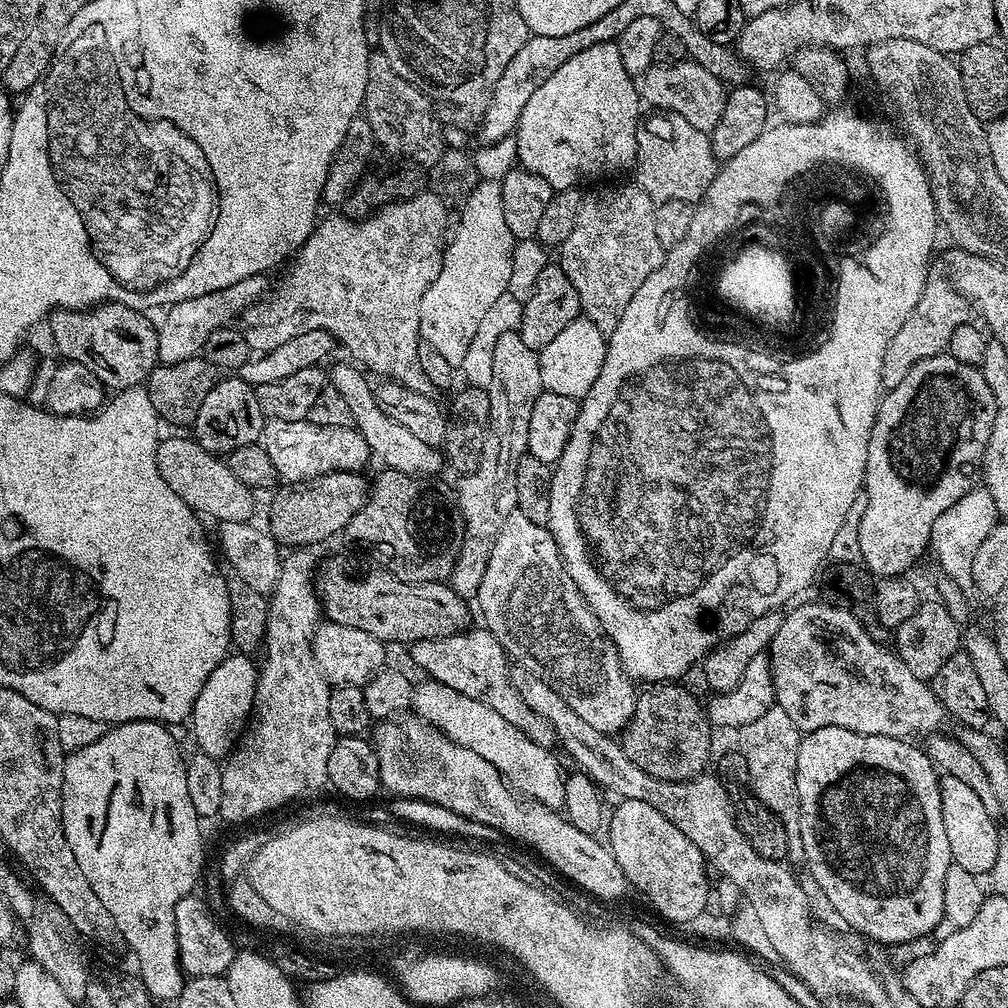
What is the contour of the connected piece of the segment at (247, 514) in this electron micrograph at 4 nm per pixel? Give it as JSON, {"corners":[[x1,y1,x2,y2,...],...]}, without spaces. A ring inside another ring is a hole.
{"corners":[[191,435,188,436,168,436,156,445,156,461,158,462,158,474,162,474,166,486,186,502,186,506,193,508,201,517,209,516,213,522,242,522,243,520,251,521,252,517,252,496,253,489,248,488,242,482,238,482,238,477,234,475,234,470,219,455,207,452,196,439]]}

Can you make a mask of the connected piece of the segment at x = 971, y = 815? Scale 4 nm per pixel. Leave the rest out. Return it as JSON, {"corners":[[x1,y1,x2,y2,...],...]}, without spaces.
{"corners":[[944,774,940,776,940,797,942,798,942,826,946,826,946,838,950,842,952,863,970,870,978,878,989,875,998,856,1002,832,996,829,992,816,988,813,989,805,962,778]]}

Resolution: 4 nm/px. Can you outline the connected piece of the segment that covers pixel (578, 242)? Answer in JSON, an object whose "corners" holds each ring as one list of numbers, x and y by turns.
{"corners":[[635,182,600,188,581,199,578,226,574,226,574,230,570,230,570,238,559,245,558,263,570,282,574,282,574,290,578,290,582,316,594,322,594,326,598,326,605,334,611,334,614,326,618,326,622,310,626,310,630,298,634,298,634,290,638,290,638,286,642,286,642,282,646,282,646,278,660,268,665,258,666,250,658,242,658,234,654,230,655,213,656,204]]}

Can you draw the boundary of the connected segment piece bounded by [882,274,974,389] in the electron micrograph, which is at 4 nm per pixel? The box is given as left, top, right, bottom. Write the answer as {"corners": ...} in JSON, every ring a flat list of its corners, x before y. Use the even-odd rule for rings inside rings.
{"corners":[[933,275,922,290,922,298,918,298,918,306,914,306,910,318,902,322,902,330,890,338,890,346,886,346,882,354,883,387,890,389,898,386,898,382,902,382,902,378,906,378,908,371,918,362,941,355,947,349,954,330,963,324,973,323,973,320,974,309,968,299,958,294,958,290,954,290,943,275]]}

